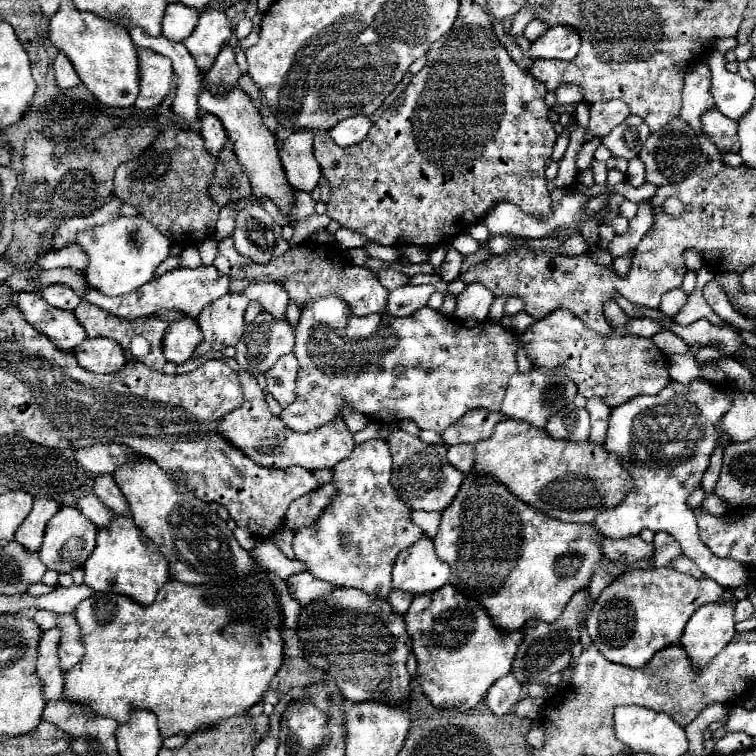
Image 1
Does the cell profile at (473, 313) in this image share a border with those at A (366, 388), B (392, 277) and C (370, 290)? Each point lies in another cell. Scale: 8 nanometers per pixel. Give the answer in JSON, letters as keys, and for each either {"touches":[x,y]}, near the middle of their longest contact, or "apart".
{"A":{"touches":[465,324]},"B":"apart","C":"apart"}

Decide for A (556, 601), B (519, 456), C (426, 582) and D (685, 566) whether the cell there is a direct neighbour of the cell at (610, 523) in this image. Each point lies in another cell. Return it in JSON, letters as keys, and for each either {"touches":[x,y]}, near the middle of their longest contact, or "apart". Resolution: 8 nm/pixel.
{"A":{"touches":[597,529]},"B":{"touches":[627,472]},"C":"apart","D":{"touches":[695,563]}}

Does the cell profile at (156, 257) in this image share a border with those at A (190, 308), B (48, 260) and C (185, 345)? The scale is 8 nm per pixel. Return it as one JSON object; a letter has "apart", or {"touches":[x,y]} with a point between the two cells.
{"A":{"touches":[120,294]},"B":{"touches":[86,255]},"C":"apart"}

